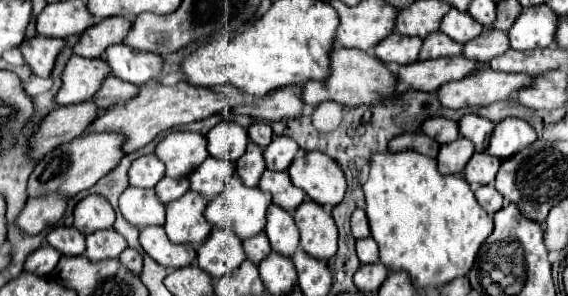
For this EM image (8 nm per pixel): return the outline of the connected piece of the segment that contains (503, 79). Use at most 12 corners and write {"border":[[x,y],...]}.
{"border":[[490,67],[438,89],[450,109],[486,107],[532,85]]}

